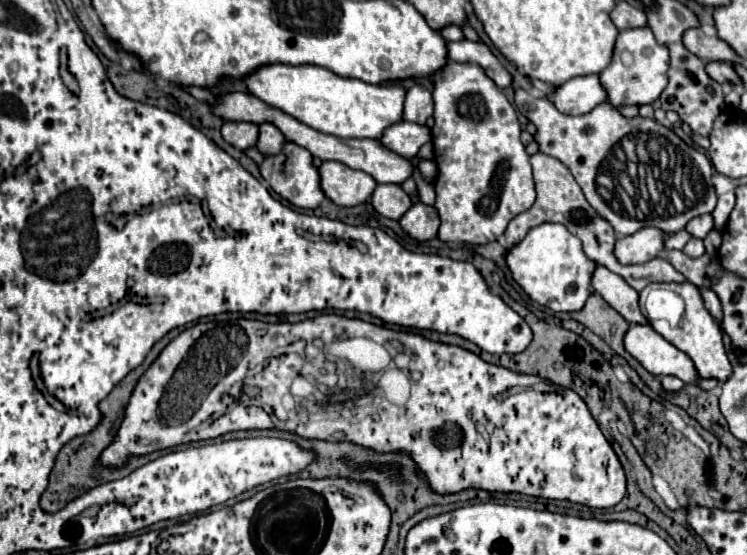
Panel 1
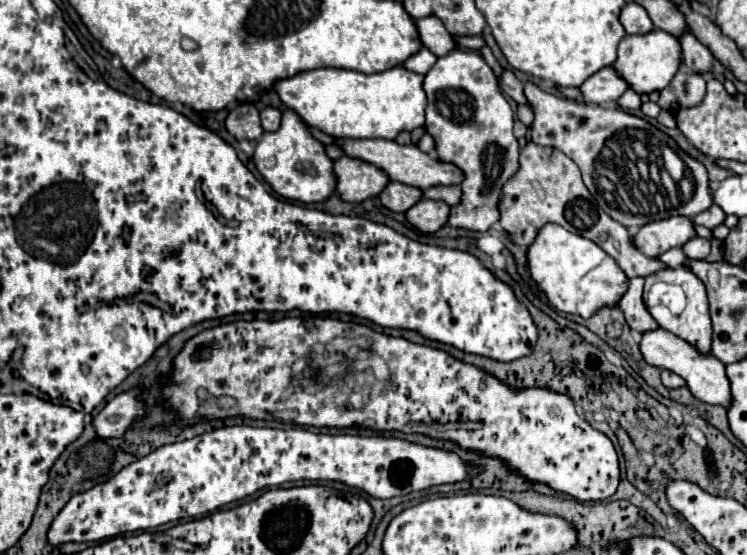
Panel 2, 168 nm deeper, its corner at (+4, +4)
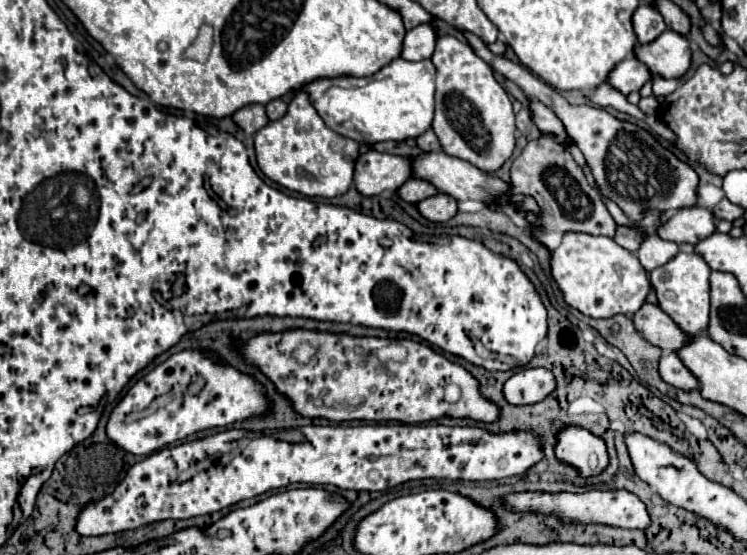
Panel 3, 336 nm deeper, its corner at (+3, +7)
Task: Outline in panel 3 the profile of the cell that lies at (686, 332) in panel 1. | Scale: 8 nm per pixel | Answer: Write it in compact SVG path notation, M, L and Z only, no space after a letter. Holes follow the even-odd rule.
M679 253L677 257L673 257L671 261L667 261L665 265L653 269L651 275L651 283L657 291L657 299L659 299L659 307L675 321L675 325L691 335L697 335L701 331L707 329L710 313L710 283L709 278L711 267L703 261L701 255L697 253ZM665 289L673 289L677 293L675 301L669 301L663 297Z

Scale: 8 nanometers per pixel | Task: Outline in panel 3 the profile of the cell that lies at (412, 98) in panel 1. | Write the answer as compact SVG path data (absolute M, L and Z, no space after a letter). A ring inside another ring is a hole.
M419 25L419 27L411 29L405 35L401 57L407 61L429 59L433 55L433 49L435 49L435 39L437 39L437 35L429 25Z

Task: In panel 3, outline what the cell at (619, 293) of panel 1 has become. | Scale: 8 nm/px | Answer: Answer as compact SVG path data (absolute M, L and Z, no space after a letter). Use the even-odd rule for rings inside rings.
M643 303L641 309L633 315L635 329L651 343L667 351L677 351L689 339L687 333L677 329L677 325L665 315L657 305Z

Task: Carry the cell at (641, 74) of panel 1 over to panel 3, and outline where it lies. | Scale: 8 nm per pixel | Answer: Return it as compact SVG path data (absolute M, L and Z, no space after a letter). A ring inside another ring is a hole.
M667 29L651 43L637 43L635 57L653 77L681 79L691 63L689 39Z

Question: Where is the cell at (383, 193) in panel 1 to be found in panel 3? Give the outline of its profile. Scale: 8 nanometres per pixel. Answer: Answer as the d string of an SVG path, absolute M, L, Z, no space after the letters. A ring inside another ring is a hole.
M411 177L411 179L407 179L407 181L399 187L397 193L399 193L399 197L401 197L403 201L415 205L415 203L419 203L419 201L435 195L437 189L435 189L429 181L421 181L421 179L413 179L413 177Z

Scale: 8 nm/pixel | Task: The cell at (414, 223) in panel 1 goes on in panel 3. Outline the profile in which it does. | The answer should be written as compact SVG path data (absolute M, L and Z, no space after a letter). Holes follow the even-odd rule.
M437 193L433 197L427 197L425 201L419 201L417 209L425 219L429 219L433 223L443 223L443 221L449 221L451 217L455 217L457 201L445 193Z

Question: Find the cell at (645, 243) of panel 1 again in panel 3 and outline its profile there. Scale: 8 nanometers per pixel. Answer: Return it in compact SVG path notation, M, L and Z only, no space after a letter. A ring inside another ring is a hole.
M701 207L679 209L669 221L657 227L657 235L673 243L695 245L697 241L709 237L711 233L715 233L715 217L711 215L709 209Z

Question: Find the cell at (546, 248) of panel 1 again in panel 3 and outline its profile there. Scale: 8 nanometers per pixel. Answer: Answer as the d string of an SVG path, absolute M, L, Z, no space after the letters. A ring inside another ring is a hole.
M569 231L563 235L561 245L551 251L549 263L565 303L587 317L613 317L617 313L633 315L649 293L647 273L639 259L609 237Z

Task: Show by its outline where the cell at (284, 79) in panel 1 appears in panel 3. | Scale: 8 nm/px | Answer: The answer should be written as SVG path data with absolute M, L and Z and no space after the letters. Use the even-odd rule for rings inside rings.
M399 57L375 75L321 77L303 85L301 91L309 95L309 101L325 125L343 137L355 139L357 143L405 141L407 137L417 137L431 127L435 67L429 59L405 61Z

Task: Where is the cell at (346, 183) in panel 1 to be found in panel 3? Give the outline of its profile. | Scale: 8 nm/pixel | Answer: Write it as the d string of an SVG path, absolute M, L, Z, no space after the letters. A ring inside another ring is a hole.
M367 151L357 157L353 185L361 195L379 195L387 189L397 191L411 177L411 159Z

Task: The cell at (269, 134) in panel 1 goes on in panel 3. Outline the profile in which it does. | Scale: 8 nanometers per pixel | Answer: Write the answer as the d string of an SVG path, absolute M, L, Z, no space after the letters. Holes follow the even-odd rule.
M275 99L275 101L269 101L269 103L265 105L265 109L267 109L267 117L269 117L271 121L277 121L277 119L281 119L281 117L285 115L287 103L283 103L281 99Z

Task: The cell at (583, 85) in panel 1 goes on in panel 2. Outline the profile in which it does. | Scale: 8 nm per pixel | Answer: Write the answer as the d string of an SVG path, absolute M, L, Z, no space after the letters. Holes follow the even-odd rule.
M606 66L600 72L592 74L582 86L582 94L584 94L584 102L586 104L608 104L608 102L616 102L626 90L628 90L628 82L616 72L614 66Z

